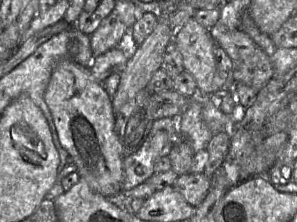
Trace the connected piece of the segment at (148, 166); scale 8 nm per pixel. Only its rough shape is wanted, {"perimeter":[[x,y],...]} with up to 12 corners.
{"perimeter":[[179,117],[154,120],[148,137],[123,158],[122,191],[155,172],[180,132]]}

